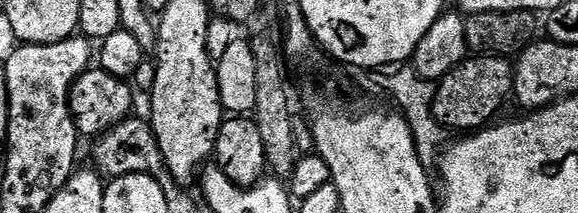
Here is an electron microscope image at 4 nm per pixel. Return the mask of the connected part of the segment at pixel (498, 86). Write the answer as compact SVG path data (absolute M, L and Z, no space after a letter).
M475 56L467 58L457 70L445 76L432 101L432 113L436 122L447 130L472 133L487 126L501 107L513 94L514 65L505 56Z

